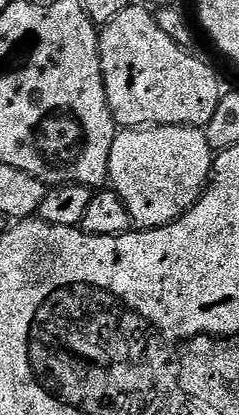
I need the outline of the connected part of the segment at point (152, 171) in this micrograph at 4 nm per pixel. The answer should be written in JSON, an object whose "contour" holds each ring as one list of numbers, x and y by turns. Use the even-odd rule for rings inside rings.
{"contour":[[147,125,140,129,123,128,115,132,108,159,109,188,128,207,131,222,139,230,164,227,180,219,202,198,214,170,215,150,210,148,205,128,196,125]]}

